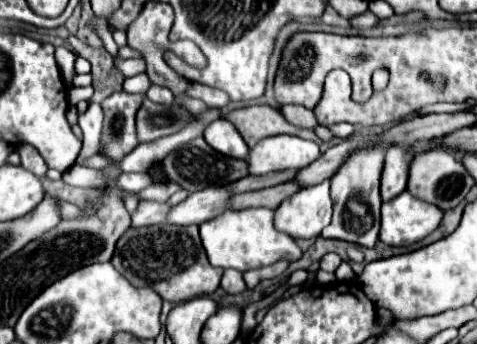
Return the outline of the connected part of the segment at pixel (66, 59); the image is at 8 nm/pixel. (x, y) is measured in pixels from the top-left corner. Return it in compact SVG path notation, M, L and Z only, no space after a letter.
M56 47L54 57L56 57L56 63L58 63L60 71L62 71L62 77L64 77L66 85L70 85L70 81L72 81L72 77L74 77L74 61L76 61L76 53L72 53L72 51L66 49L66 47Z

